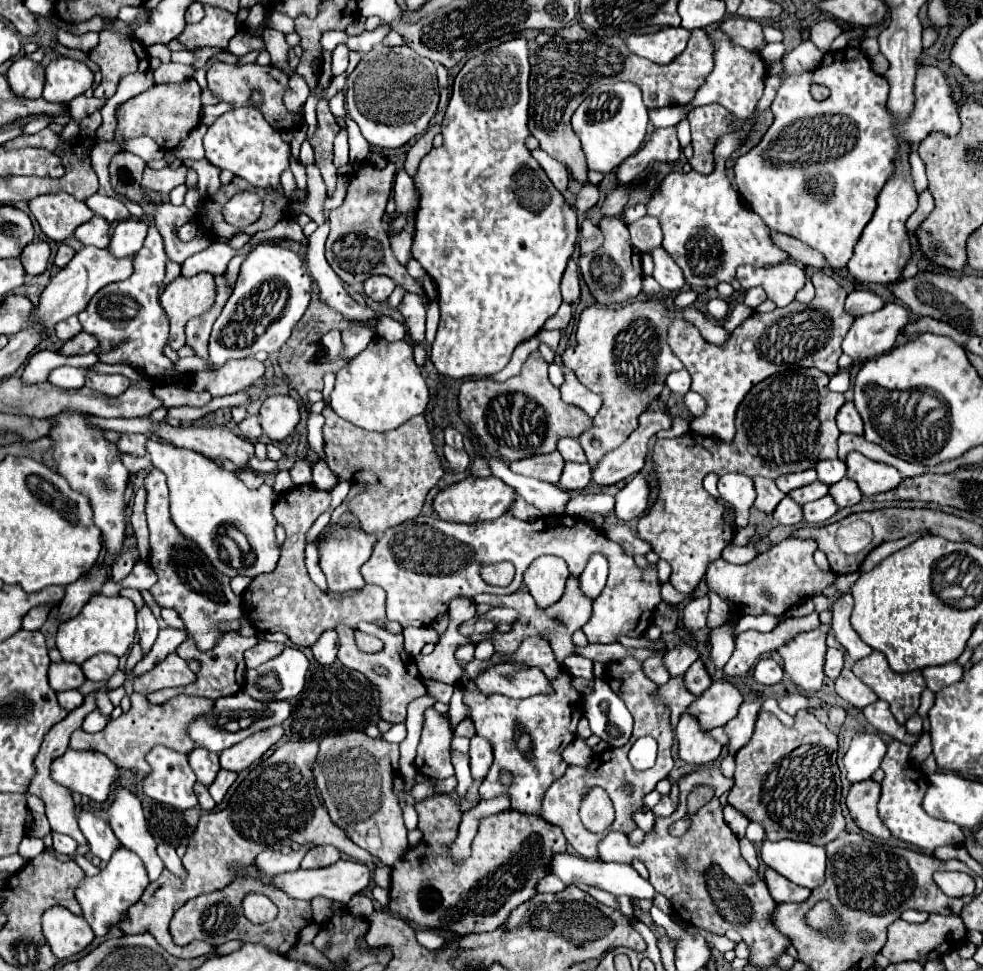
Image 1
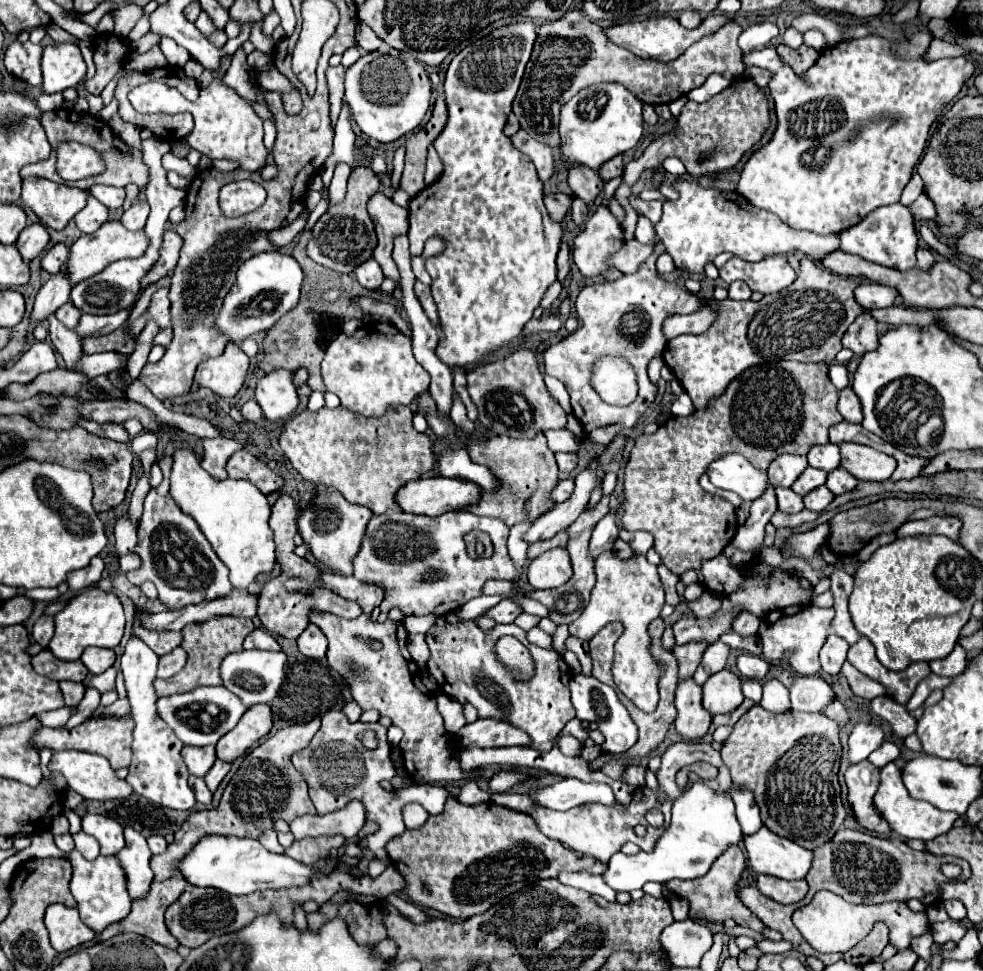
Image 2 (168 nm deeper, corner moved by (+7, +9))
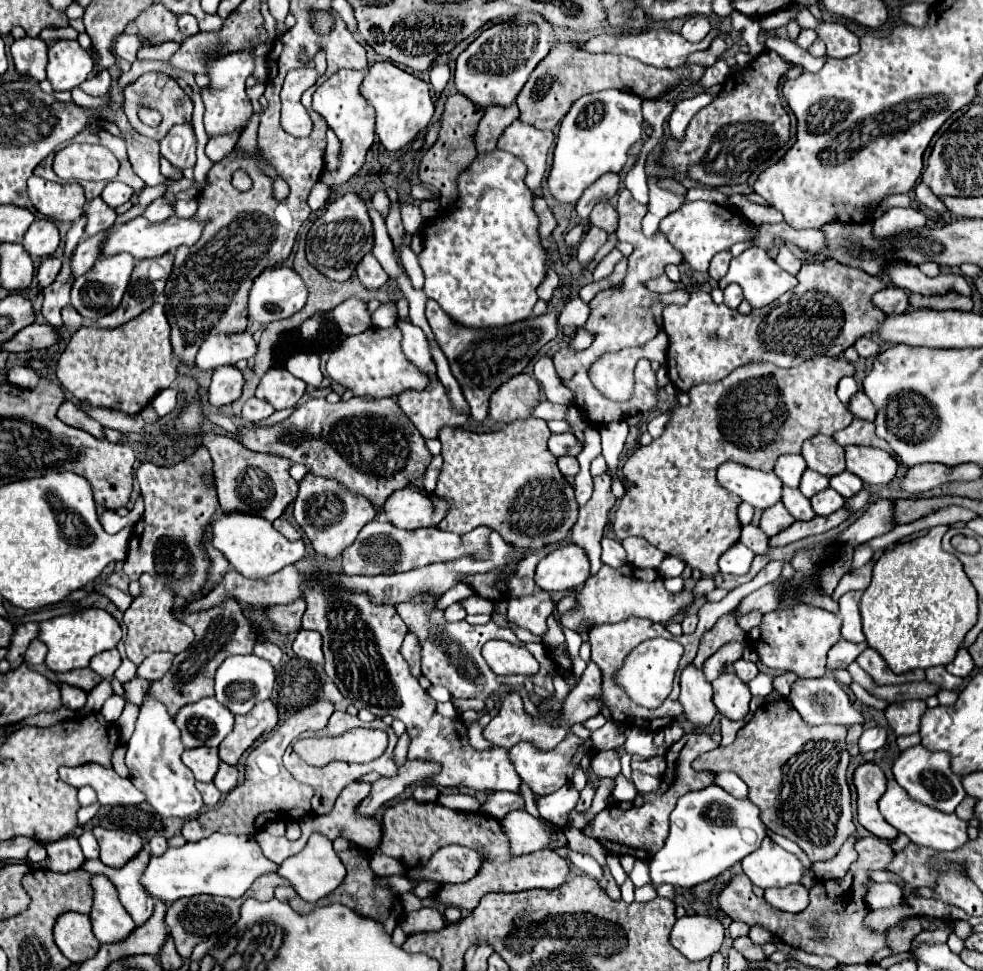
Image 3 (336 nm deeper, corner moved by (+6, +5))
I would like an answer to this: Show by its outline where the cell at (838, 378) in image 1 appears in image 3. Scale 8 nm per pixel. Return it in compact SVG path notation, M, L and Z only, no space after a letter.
M843 378L843 380L839 382L837 396L839 396L839 400L841 400L845 406L849 406L849 400L851 400L851 396L853 396L855 392L857 392L857 384L855 384L853 378Z

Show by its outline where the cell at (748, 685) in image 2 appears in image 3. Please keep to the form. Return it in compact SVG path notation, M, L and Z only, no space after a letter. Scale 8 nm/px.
M759 672L751 682L749 682L749 688L751 688L751 694L753 696L769 696L775 688L773 688L773 674L765 674L765 672Z

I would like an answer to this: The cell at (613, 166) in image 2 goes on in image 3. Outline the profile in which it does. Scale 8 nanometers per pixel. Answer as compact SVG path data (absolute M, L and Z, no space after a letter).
M605 174L601 180L597 180L593 186L589 186L585 190L585 194L579 198L579 202L575 206L579 218L587 220L591 210L593 210L593 206L597 202L601 202L601 200L613 198L617 194L617 190L619 190L619 176L617 174Z

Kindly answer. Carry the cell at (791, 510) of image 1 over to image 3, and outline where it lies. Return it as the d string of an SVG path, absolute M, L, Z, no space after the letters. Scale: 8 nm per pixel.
M783 488L783 504L795 516L795 520L811 520L815 516L809 498L805 498L797 488Z

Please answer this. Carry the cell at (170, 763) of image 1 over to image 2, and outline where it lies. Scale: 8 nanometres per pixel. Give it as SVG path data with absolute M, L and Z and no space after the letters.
M132 634L120 660L122 660L122 674L126 680L128 700L132 706L132 718L136 722L134 742L132 742L134 756L132 756L130 774L126 776L126 782L134 788L134 792L152 800L158 806L190 810L196 804L196 798L192 788L188 786L188 768L180 756L180 750L184 744L176 738L176 734L156 712L158 696L152 688L152 682L156 678L158 656L140 638L136 638L136 634Z

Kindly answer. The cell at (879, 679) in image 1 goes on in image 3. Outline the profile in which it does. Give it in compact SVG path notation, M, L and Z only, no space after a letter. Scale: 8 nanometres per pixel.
M867 648L861 658L857 658L857 664L873 678L873 682L877 686L885 686L885 684L905 684L905 682L919 682L925 680L925 670L913 670L913 672L905 672L905 674L893 674L889 670L889 666L883 662L881 654L873 648Z

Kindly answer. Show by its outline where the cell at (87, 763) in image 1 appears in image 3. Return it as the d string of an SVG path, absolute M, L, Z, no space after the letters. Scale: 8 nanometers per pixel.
M101 764L59 768L59 776L75 788L91 786L105 806L137 806L145 802L145 794L141 794L129 778L121 778L113 768L103 768Z

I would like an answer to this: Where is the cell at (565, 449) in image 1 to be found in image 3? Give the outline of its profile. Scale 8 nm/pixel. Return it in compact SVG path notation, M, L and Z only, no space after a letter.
M569 432L553 434L549 438L549 450L557 458L561 458L561 456L577 456L583 450L583 444L573 434L569 434Z

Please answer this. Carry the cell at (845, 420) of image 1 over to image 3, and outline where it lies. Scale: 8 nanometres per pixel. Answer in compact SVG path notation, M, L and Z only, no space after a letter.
M859 390L859 392L851 398L849 410L853 412L853 416L857 416L857 418L861 418L861 420L869 420L869 422L873 422L873 420L875 420L875 414L877 414L877 408L875 408L873 402L863 394L863 390Z

